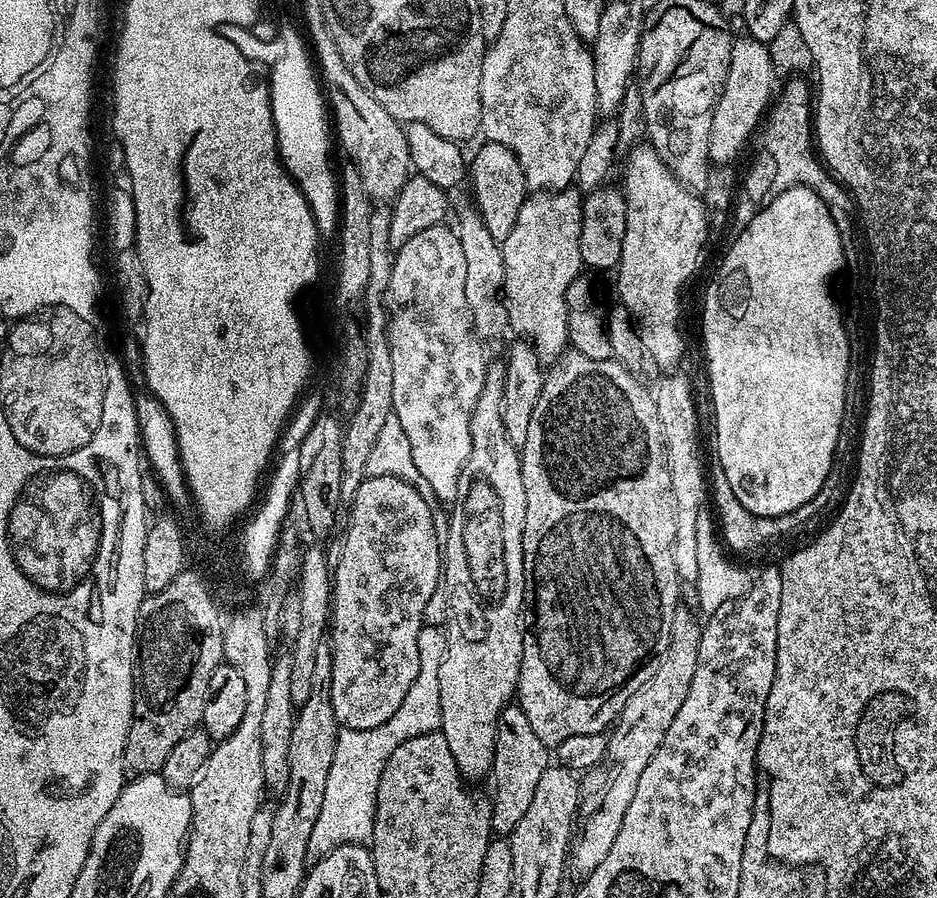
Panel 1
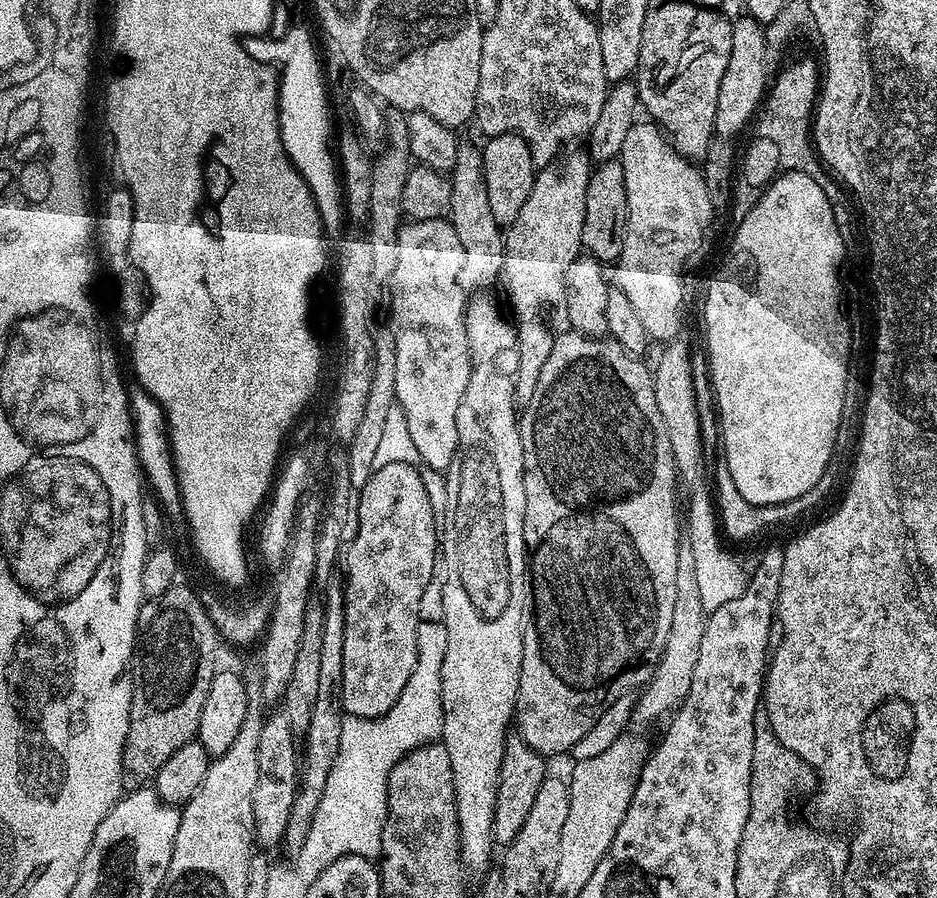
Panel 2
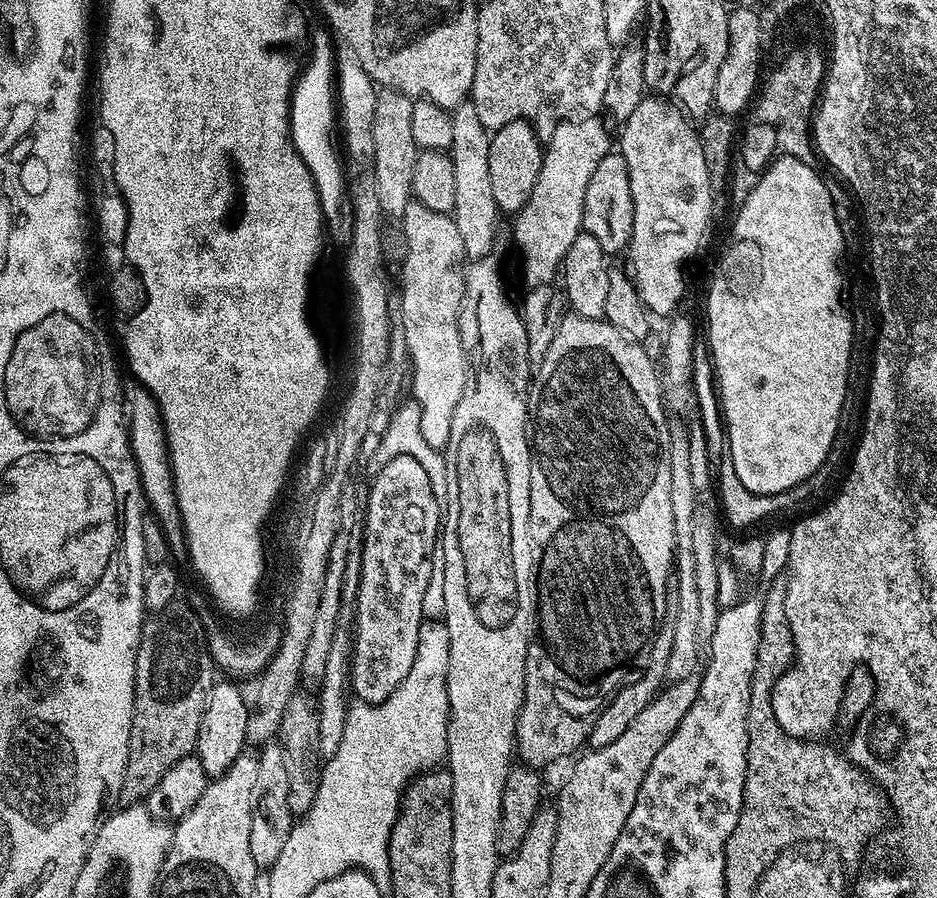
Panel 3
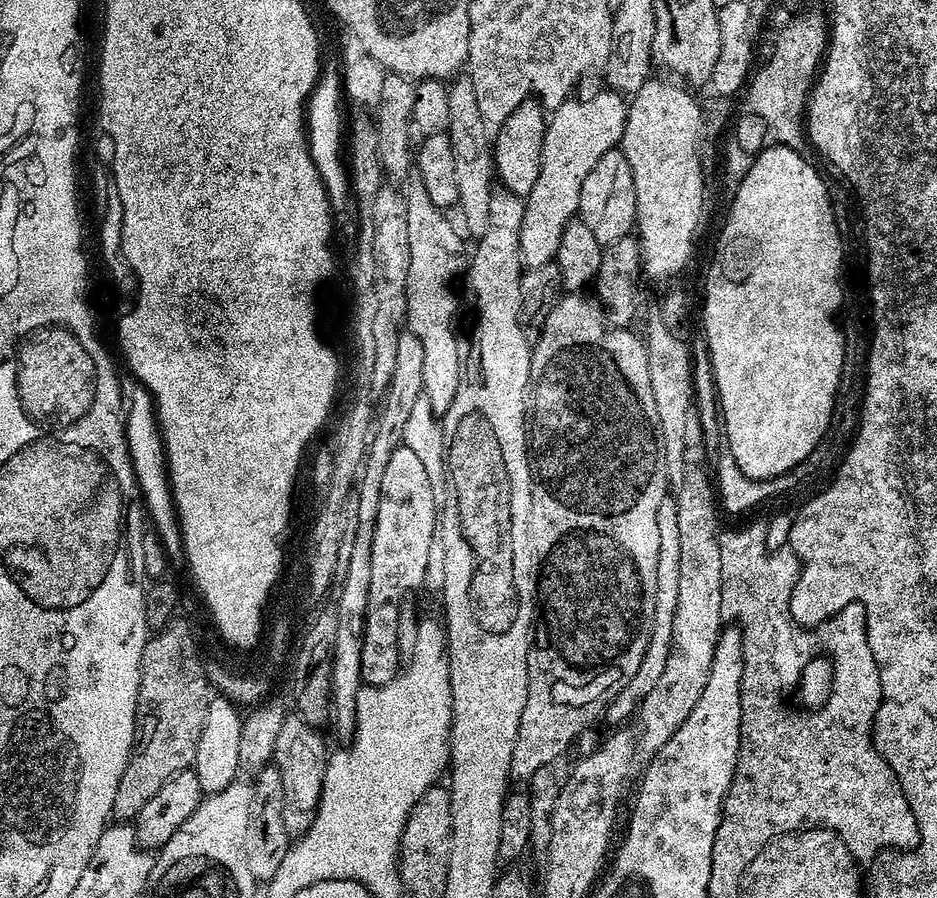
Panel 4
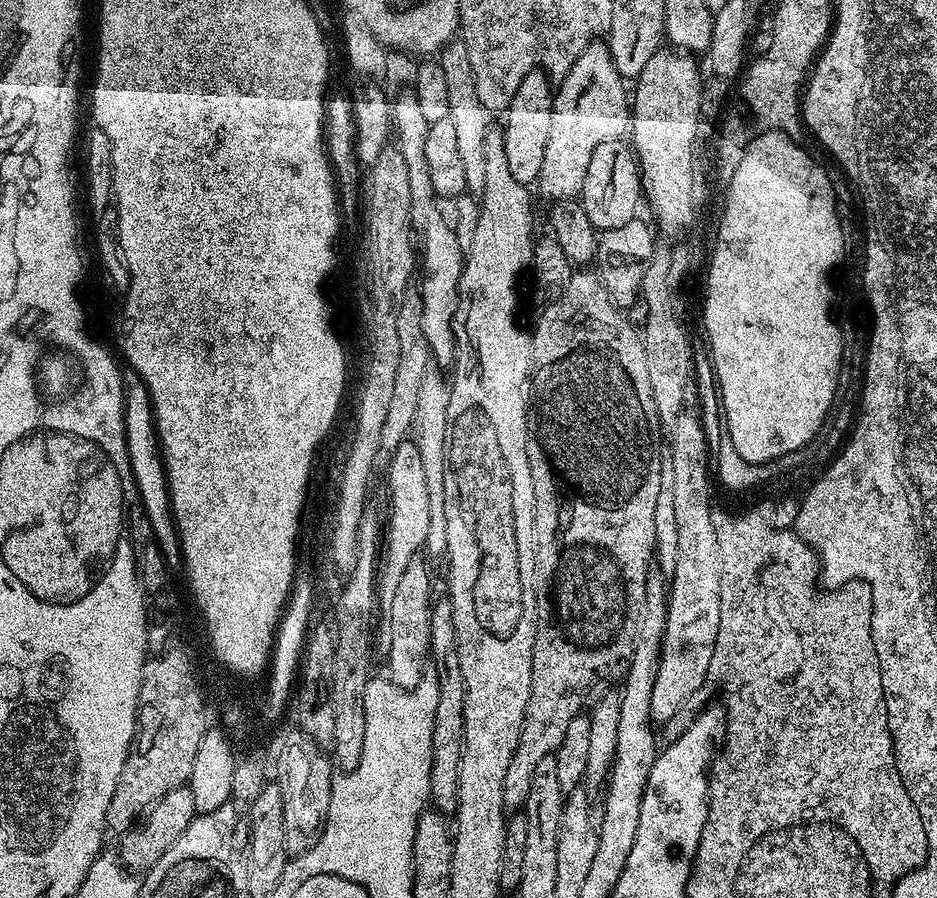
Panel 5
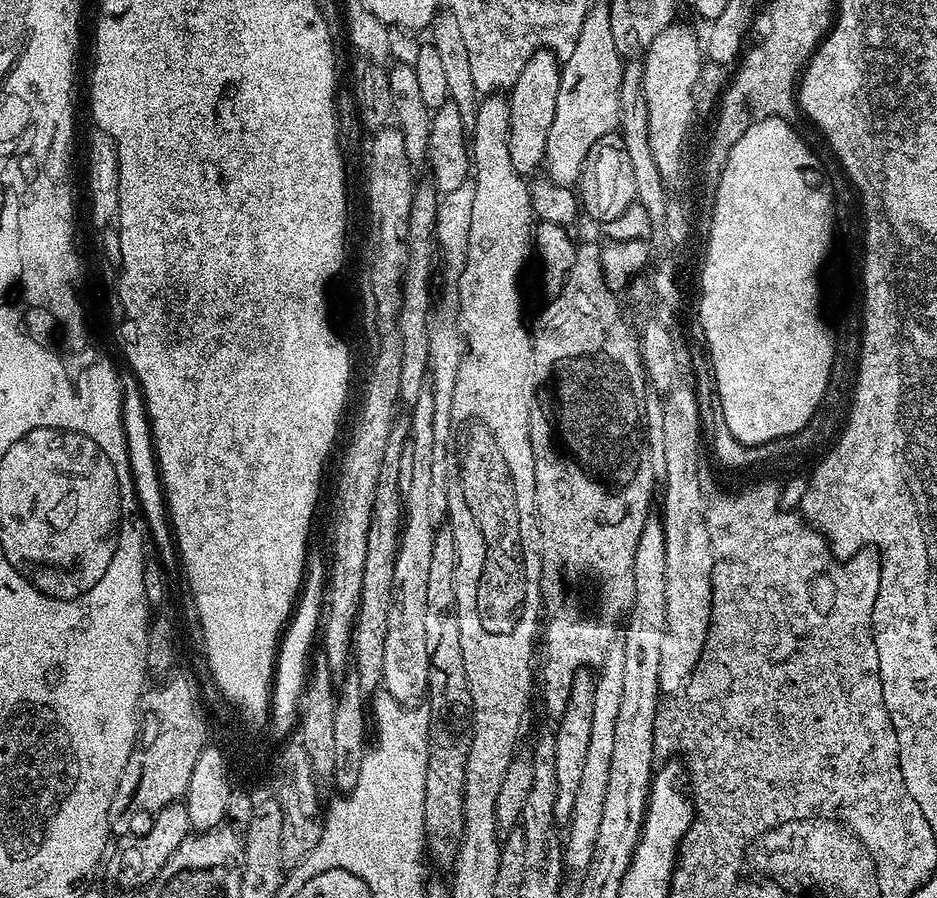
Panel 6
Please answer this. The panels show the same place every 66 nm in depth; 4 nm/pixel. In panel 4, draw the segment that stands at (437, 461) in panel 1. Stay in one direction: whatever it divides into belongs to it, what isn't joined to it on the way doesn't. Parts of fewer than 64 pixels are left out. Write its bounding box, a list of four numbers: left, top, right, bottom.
[402,170,466,414]

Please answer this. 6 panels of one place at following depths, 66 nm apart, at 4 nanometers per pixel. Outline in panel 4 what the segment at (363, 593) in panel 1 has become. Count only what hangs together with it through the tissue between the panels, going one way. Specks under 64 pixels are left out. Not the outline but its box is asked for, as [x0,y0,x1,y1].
[361,446,438,686]

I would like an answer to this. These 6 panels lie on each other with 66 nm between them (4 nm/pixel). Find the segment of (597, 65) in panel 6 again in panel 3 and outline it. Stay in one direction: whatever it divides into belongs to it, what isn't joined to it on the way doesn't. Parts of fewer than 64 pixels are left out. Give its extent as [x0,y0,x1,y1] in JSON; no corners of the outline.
[512,118,610,286]

